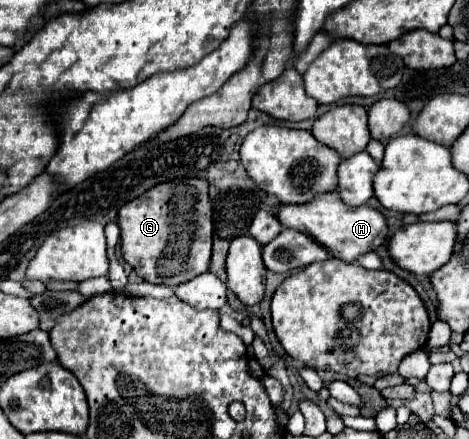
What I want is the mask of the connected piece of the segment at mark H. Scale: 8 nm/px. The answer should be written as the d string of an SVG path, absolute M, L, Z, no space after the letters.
M330 192L328 196L318 196L318 200L314 200L312 204L302 204L302 206L282 204L278 212L278 220L286 228L294 228L304 234L310 234L334 258L340 258L344 262L356 262L362 254L380 248L388 238L388 222L380 210L368 204L352 208L344 204L340 194L336 192Z

